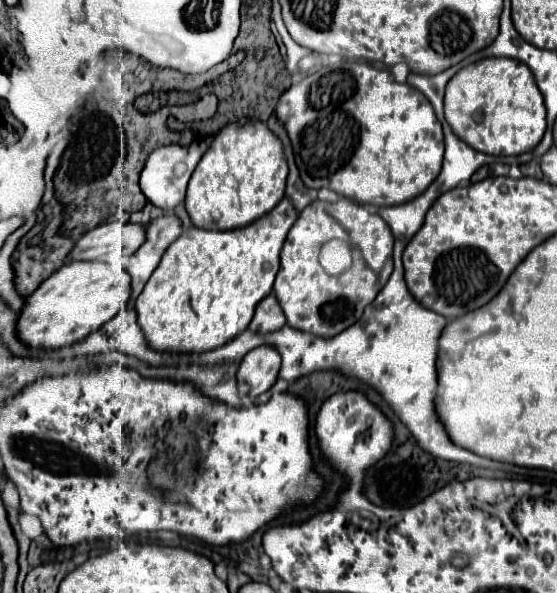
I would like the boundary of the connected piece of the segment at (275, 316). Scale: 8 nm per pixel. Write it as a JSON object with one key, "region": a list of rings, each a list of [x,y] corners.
{"region":[[[269,294],[255,310],[253,322],[249,324],[249,330],[253,330],[255,334],[269,334],[269,332],[277,332],[285,326],[285,314],[279,306],[279,302],[275,300],[273,294]]]}

